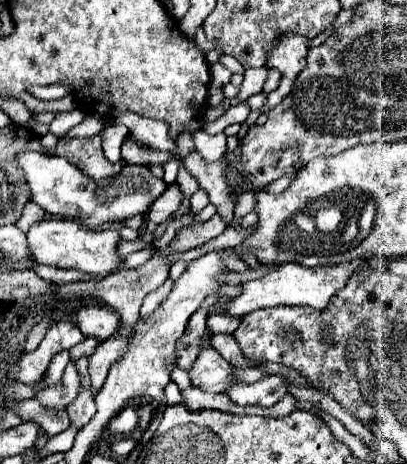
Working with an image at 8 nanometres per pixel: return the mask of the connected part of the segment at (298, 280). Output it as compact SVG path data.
M366 257L362 261L350 261L348 265L332 265L332 267L302 267L298 263L286 263L280 265L278 269L272 269L268 275L246 281L242 283L242 293L228 299L222 313L230 315L234 319L242 319L248 313L256 309L266 309L266 307L278 307L278 305L308 305L314 309L324 309L330 301L330 297L344 287L348 281L350 273L358 267L372 267L374 271L384 271L386 269L386 259L384 257Z

